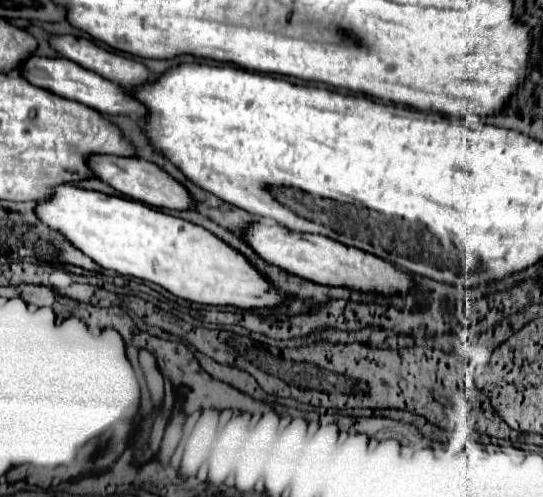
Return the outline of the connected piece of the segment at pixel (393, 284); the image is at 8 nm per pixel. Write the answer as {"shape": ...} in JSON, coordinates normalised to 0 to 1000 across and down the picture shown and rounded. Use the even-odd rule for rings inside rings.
{"shape":[[[460,447],[431,467],[446,487],[453,487],[486,527],[505,531],[534,551],[545,551],[552,559],[604,571],[604,575],[641,575],[659,579],[670,588],[703,588],[703,592],[726,592],[726,588],[755,588],[759,559],[751,547],[729,539],[726,531],[678,511],[670,503],[659,503],[652,495],[637,495],[630,487],[619,487],[611,479],[589,475],[589,471],[552,471],[534,467],[530,459],[508,451],[508,447]]]}

